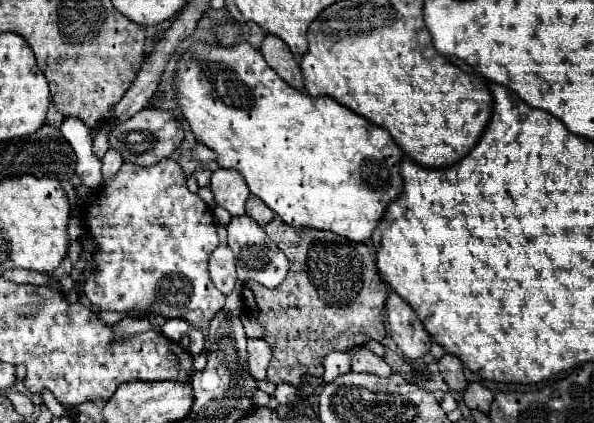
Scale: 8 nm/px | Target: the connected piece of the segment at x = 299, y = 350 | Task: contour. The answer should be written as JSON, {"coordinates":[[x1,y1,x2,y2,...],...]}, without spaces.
{"coordinates":[[279,218,271,220,265,226,267,236,285,252,289,260,289,274,285,282,275,288,267,290,265,286,245,282,243,284,243,312,257,316,257,320,263,326,263,340,271,346,273,358,267,368,267,378,273,384,293,384,301,386,301,380,305,376,323,376,323,358,333,352,347,352,353,346,361,346,369,340,381,342,385,338,385,318,383,318,383,306,391,292,387,282,381,278,377,264,375,264,375,252,367,244,355,244,347,238,339,238,337,234,311,230,311,228,293,228,281,222]]}

